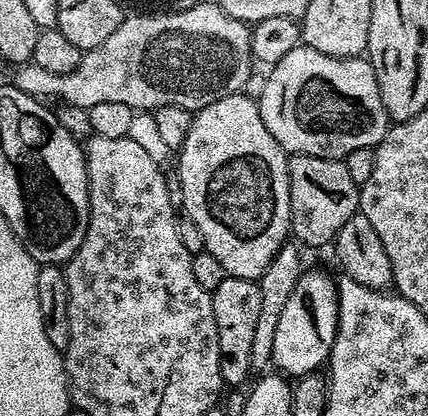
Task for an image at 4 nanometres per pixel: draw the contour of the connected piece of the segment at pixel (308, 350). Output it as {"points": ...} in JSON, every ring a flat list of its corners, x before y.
{"points":[[307,270,303,275,299,277,299,280,296,282,296,287,292,291,292,295,289,297,288,301,285,304,285,308,281,310,280,321,277,322,276,328,276,337,273,338,272,346,272,359,273,366,277,368,281,374,287,377,301,377,303,375,312,375,319,370,318,366,325,364,330,358,330,350,334,344,334,338,336,337,336,329,338,328,338,284,332,278,329,279,322,271,310,271]]}

